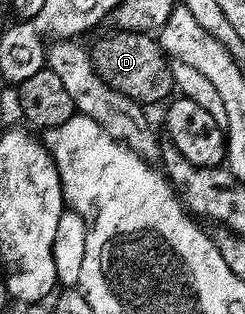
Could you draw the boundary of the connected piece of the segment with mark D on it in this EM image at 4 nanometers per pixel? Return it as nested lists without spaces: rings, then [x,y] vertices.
[[[116,29],[113,32],[113,35],[98,40],[90,47],[92,64],[97,74],[114,90],[121,91],[134,102],[141,105],[160,102],[163,104],[173,94],[174,88],[172,86],[172,63],[164,54],[159,42],[148,33],[123,29]]]

